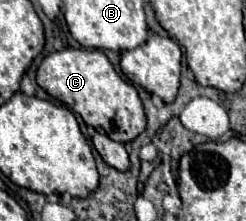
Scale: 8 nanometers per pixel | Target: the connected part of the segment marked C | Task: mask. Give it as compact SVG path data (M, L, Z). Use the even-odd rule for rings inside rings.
M64 48L52 52L38 66L36 80L42 90L78 114L88 126L120 144L132 142L146 130L146 116L136 88L114 70L102 50Z

